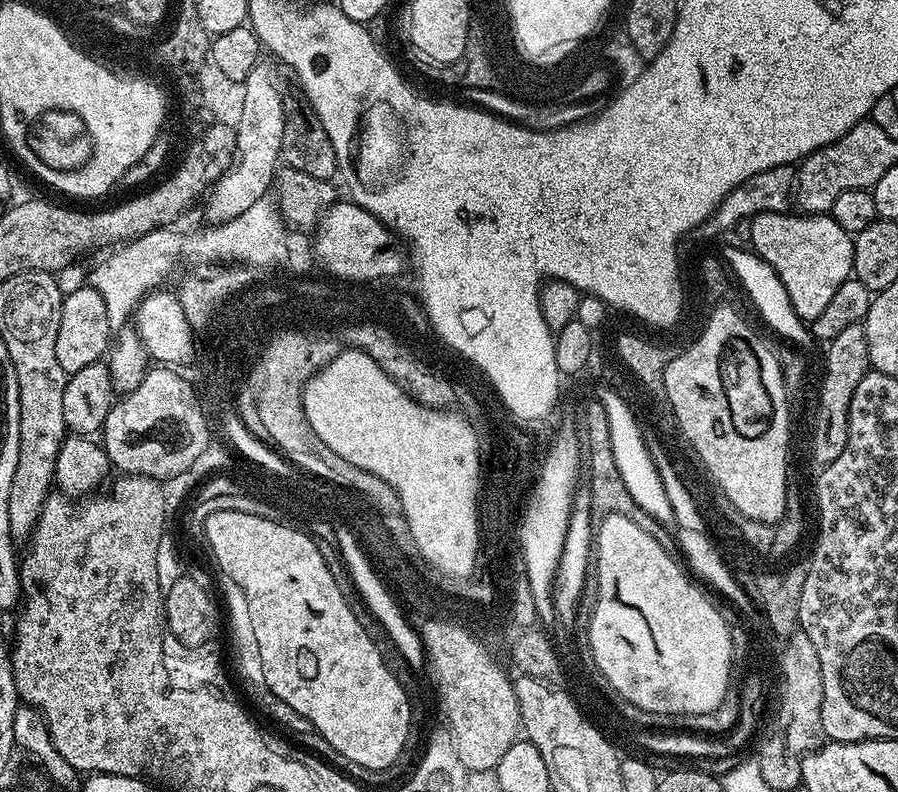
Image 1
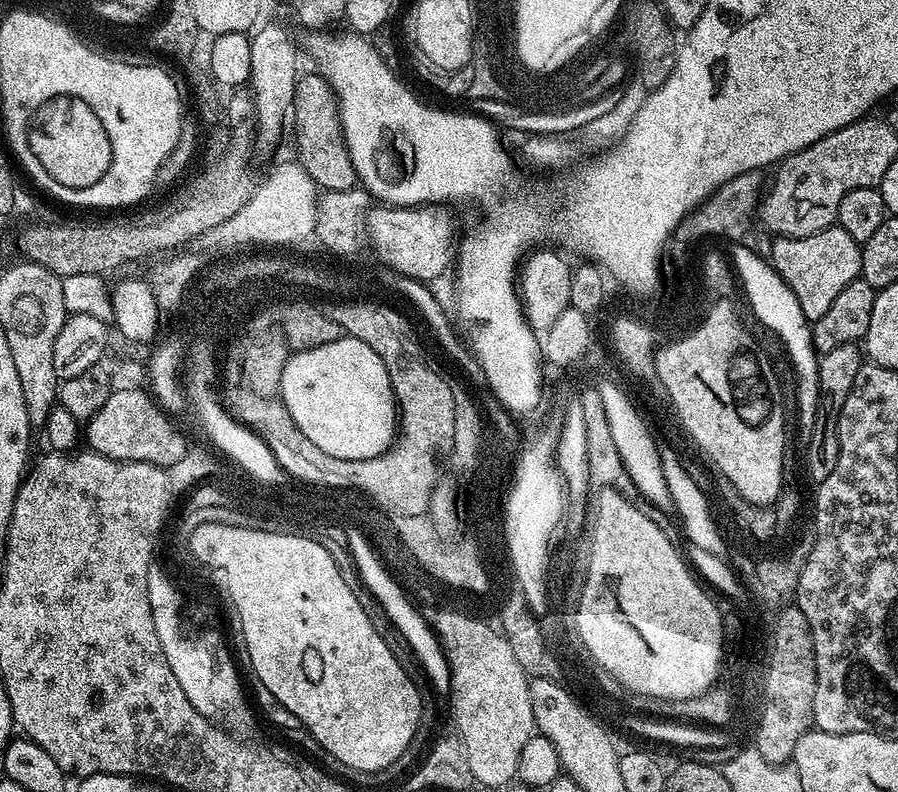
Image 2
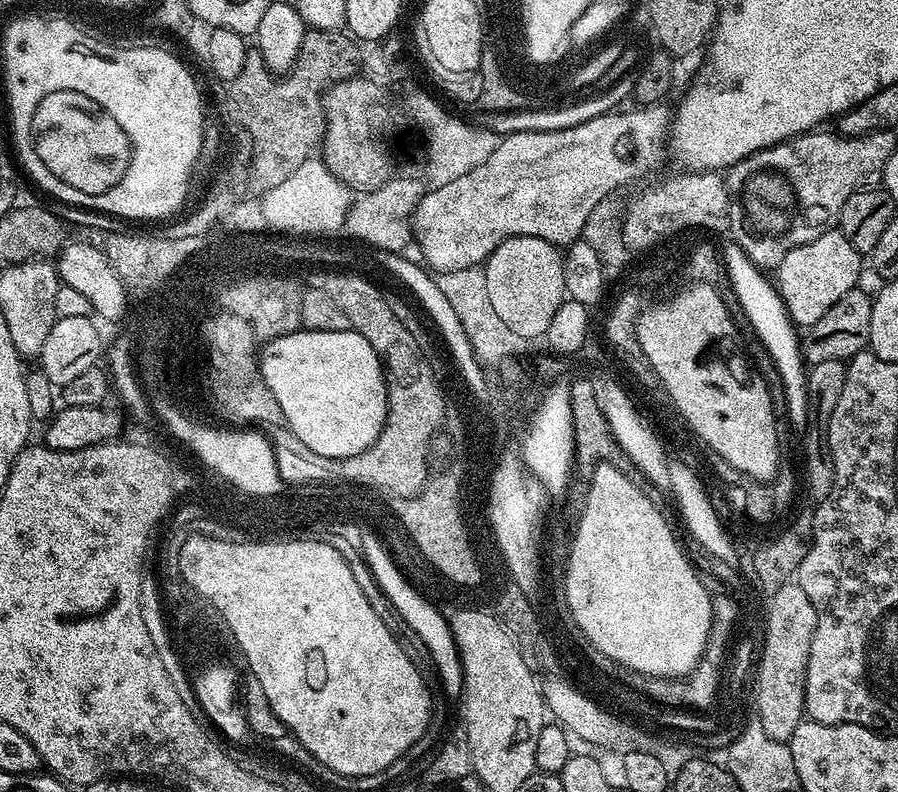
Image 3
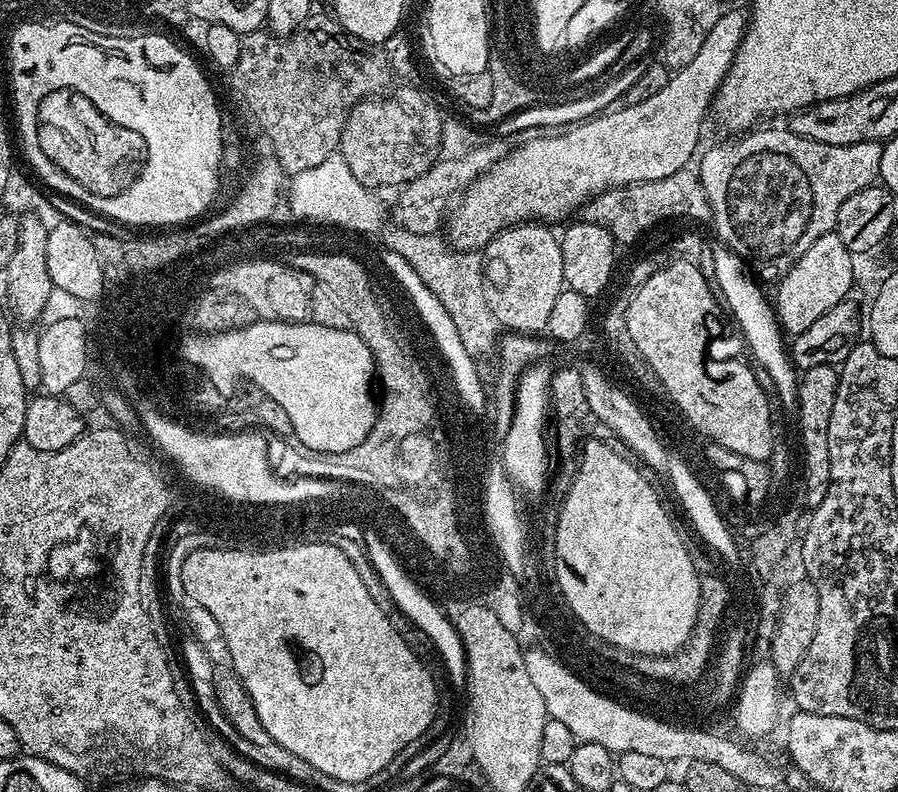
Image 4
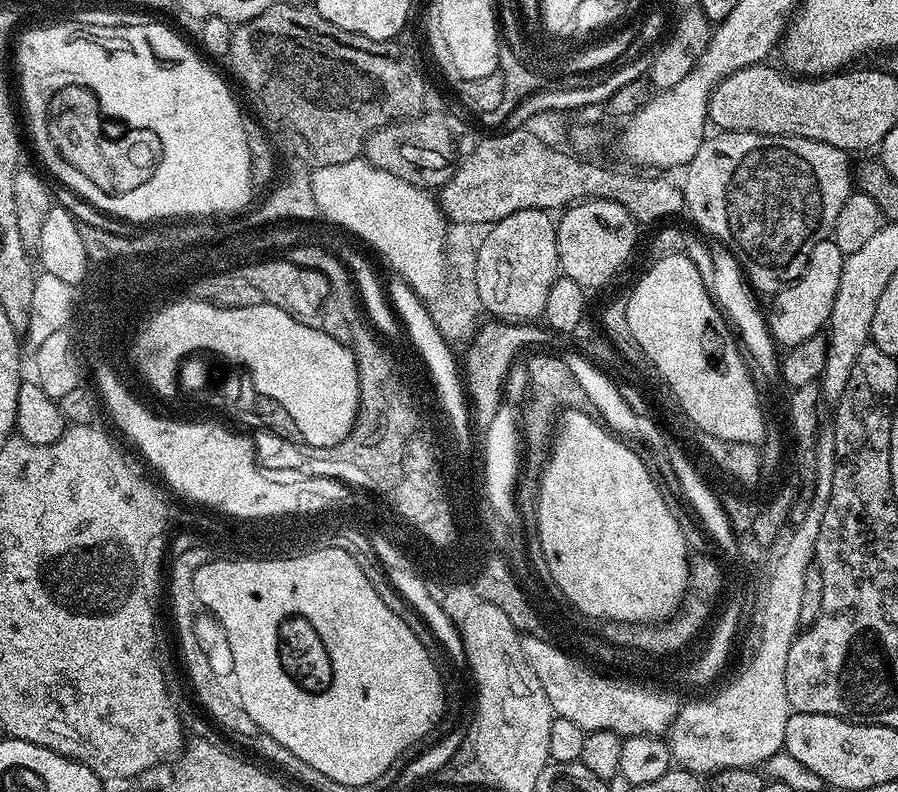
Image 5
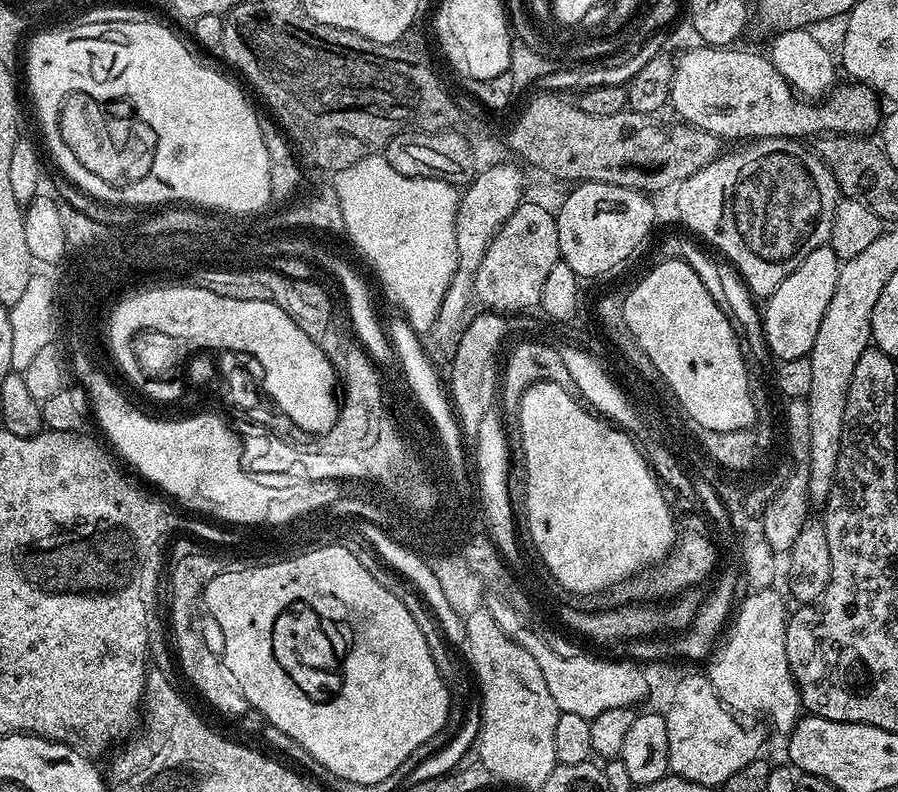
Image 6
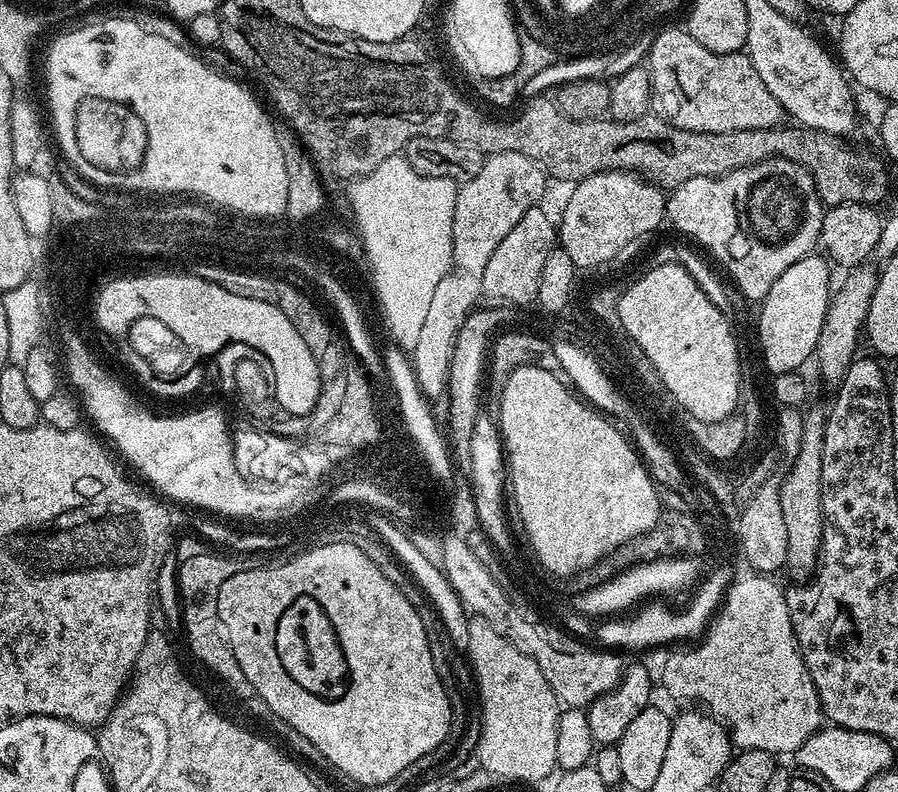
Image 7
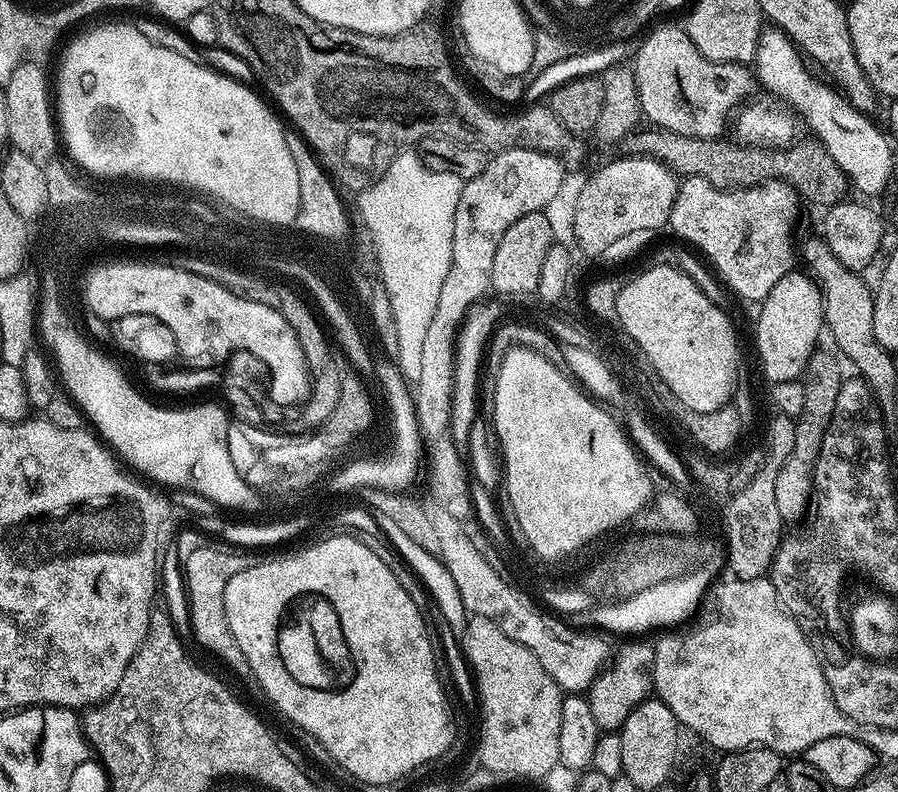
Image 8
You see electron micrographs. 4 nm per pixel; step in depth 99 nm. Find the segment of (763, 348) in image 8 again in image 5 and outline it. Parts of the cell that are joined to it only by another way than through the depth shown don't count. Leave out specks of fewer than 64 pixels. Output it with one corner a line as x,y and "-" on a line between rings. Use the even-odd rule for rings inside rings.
831,238
818,242
802,275
771,297
772,309
767,309
766,319
772,339
781,349
793,348
821,335
834,310
834,298
838,298
838,282
842,282
845,255

